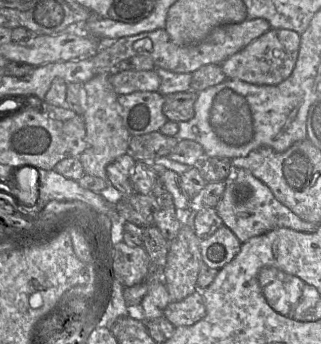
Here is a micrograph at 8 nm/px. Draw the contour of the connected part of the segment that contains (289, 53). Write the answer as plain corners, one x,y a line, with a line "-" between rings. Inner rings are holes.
270,29
220,65
227,79
254,85
277,85
287,79
295,67
300,47
300,34
288,29

